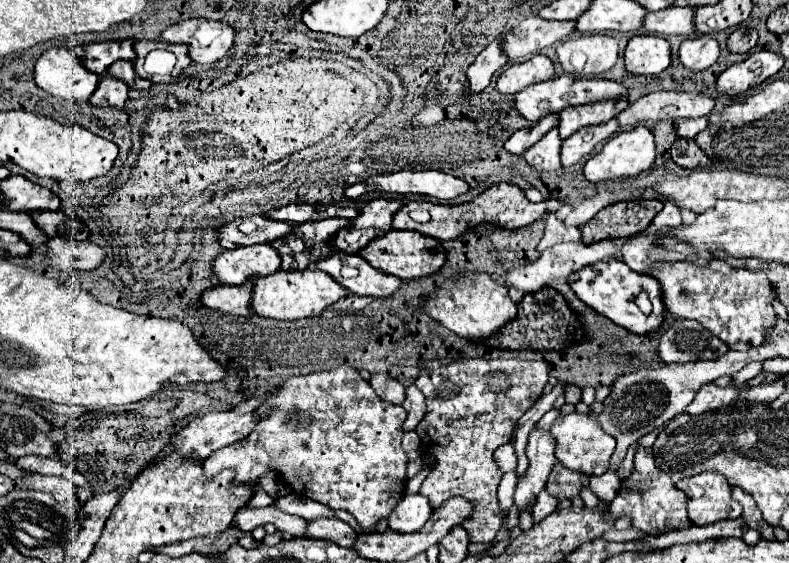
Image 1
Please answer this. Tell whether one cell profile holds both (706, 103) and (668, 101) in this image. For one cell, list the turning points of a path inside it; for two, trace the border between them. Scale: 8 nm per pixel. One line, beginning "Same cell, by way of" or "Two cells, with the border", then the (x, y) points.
Same cell, by way of (695, 111), (688, 105)

